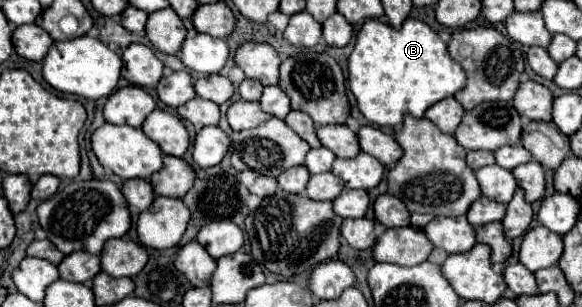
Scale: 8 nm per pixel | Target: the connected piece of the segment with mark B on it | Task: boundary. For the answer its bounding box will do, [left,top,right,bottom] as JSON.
[348,19,466,125]

